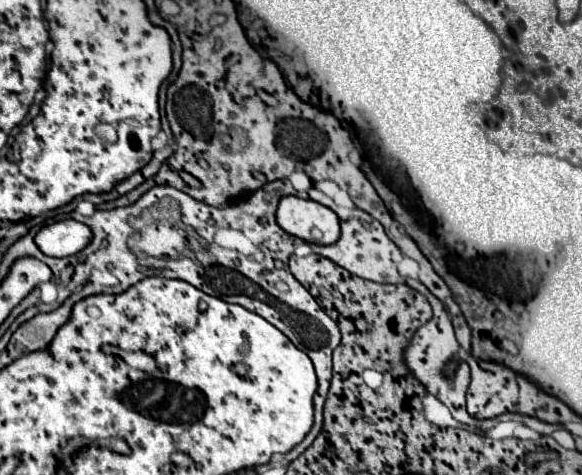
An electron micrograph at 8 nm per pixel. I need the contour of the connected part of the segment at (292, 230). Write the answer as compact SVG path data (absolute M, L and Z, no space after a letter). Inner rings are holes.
M284 196L280 200L276 210L276 224L286 234L302 238L306 242L312 242L314 228L322 232L318 244L332 244L340 238L338 216L330 208L314 200L302 200L298 196Z

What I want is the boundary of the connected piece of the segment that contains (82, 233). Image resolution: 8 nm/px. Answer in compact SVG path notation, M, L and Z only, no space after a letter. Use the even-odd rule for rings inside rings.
M60 220L44 226L36 236L36 246L52 258L66 258L78 254L92 240L92 230L78 220Z

